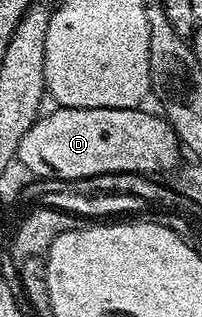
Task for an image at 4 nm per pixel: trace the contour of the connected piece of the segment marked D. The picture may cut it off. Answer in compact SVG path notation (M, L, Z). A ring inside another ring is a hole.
M57 106L56 111L41 114L34 125L30 125L30 129L26 129L26 137L22 137L22 141L16 150L16 159L26 170L29 176L39 177L41 179L85 179L86 177L94 177L101 175L107 171L138 171L141 173L160 173L156 171L175 172L176 168L181 166L180 151L182 152L182 144L176 135L175 129L168 124L168 120L159 114L151 115L145 109L137 109L135 107L123 107L122 109L114 109L113 107L61 107Z

